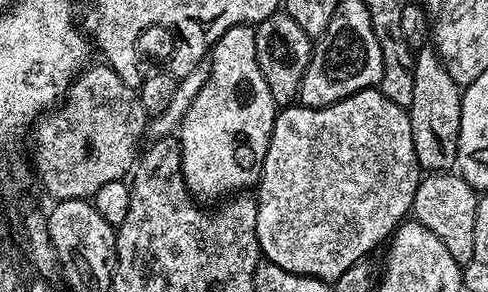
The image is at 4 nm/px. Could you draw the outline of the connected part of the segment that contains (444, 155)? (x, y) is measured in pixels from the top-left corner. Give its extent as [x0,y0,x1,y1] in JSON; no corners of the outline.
[407,49,462,173]

